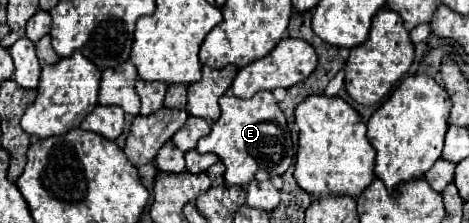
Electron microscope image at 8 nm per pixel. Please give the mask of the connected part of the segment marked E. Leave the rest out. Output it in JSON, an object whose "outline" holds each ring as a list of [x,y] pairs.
{"outline":[[[260,90],[254,98],[234,98],[234,94],[220,96],[220,118],[212,124],[210,134],[198,140],[196,150],[214,152],[226,166],[226,184],[244,186],[252,178],[268,180],[270,176],[284,174],[292,164],[292,138],[286,126],[286,118],[274,100],[270,90]]]}

